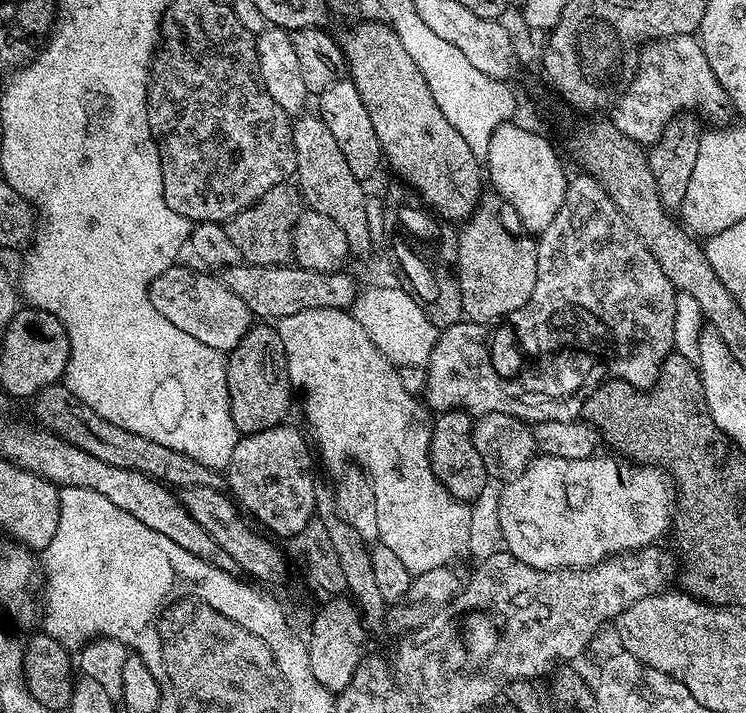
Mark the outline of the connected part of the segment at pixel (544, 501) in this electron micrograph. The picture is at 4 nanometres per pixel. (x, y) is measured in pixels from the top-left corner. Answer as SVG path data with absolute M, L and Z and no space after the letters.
M597 454L589 460L571 460L570 458L554 458L553 456L537 455L531 464L524 467L519 474L503 485L500 501L496 504L496 520L500 523L500 536L504 539L503 547L514 558L526 562L531 568L588 568L591 564L600 564L613 556L626 552L634 552L637 548L651 548L657 543L656 539L664 531L671 529L674 524L674 485L667 472L659 466L637 464L621 461L615 455Z

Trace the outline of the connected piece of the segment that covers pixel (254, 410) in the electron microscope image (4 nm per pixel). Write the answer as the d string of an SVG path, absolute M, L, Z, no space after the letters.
M268 322L253 323L242 340L227 353L226 359L230 418L234 418L237 433L249 436L285 423L292 404L294 408L294 389L288 377L286 350L275 327Z

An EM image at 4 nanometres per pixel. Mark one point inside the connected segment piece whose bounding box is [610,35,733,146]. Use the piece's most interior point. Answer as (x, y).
(674, 77)

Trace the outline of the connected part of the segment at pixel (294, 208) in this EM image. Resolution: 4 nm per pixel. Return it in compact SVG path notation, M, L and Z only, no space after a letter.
M295 183L274 186L257 204L242 210L226 224L230 242L238 246L238 254L245 264L284 266L293 259L293 232L302 211L302 195Z

